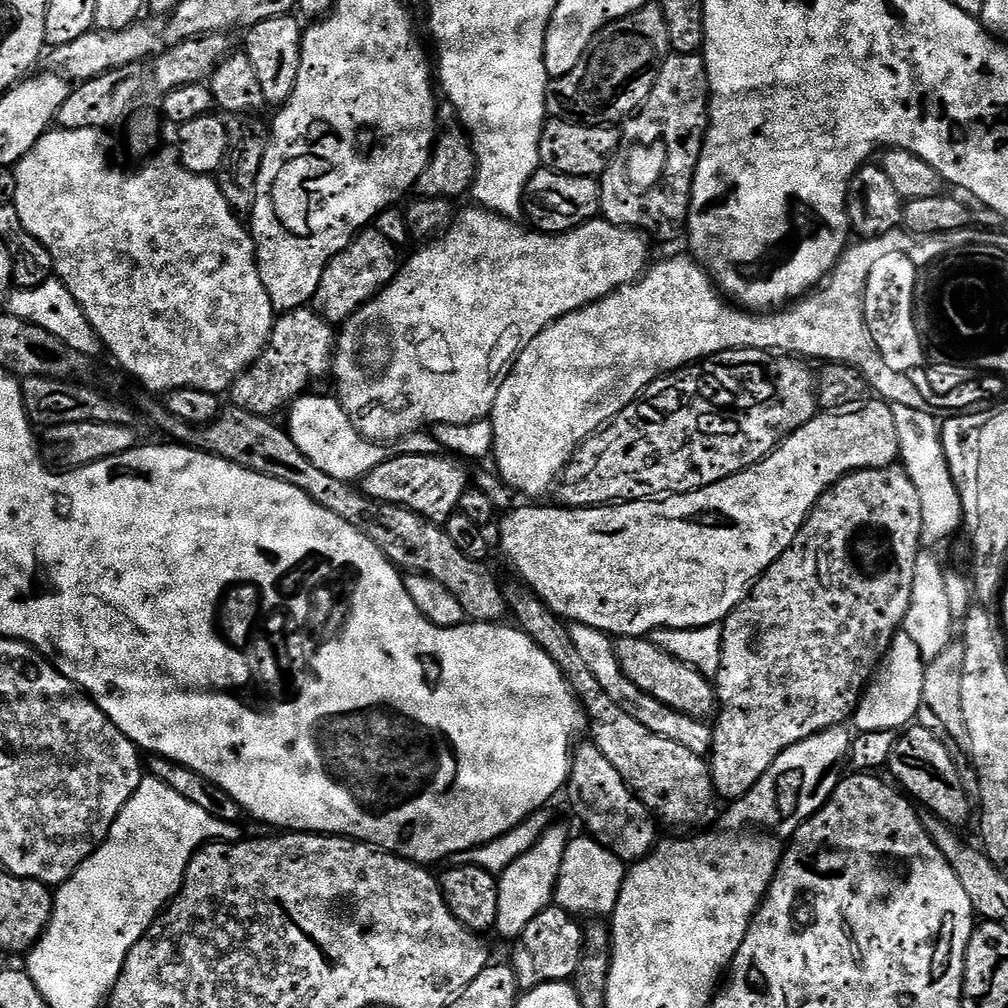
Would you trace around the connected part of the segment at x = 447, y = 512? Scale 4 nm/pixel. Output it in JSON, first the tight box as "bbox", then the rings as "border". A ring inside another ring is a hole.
{"bbox":[362,454,470,526],"border":[[[393,454],[362,479],[362,491],[371,500],[409,508],[422,518],[443,526],[460,507],[462,494],[470,486],[470,474],[459,459],[448,454],[413,456]]]}

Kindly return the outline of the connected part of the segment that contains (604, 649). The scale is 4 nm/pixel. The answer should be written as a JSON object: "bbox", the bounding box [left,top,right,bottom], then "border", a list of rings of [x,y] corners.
{"bbox":[570,624,712,757],"border":[[[572,624],[570,638],[574,638],[574,647],[586,661],[586,666],[590,666],[594,678],[598,678],[602,690],[606,690],[606,694],[610,694],[610,698],[614,698],[614,702],[618,702],[618,706],[622,706],[622,710],[626,710],[626,714],[630,714],[630,718],[642,722],[642,726],[646,726],[646,730],[654,730],[654,734],[662,734],[662,738],[670,738],[674,742],[686,746],[686,750],[690,750],[694,754],[707,757],[711,753],[712,728],[705,721],[675,712],[670,706],[658,702],[650,694],[638,690],[638,686],[634,686],[634,682],[630,678],[626,678],[626,674],[618,662],[613,637],[585,624]]]}

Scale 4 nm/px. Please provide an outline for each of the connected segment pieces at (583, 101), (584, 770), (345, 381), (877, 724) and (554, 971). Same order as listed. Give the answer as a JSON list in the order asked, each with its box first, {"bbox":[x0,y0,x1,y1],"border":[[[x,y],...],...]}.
[{"bbox":[546,2,670,126],"border":[[[646,2],[636,12],[607,24],[590,42],[570,74],[549,79],[546,113],[571,124],[616,126],[640,111],[670,55],[666,14],[659,3]]]},{"bbox":[566,742,658,866],"border":[[[591,742],[577,747],[572,755],[572,769],[568,772],[566,796],[576,811],[576,816],[589,828],[591,839],[610,850],[625,866],[637,864],[652,853],[658,843],[658,821],[637,796],[628,788],[627,782],[614,770],[614,766]]]},{"bbox":[331,206,649,442],"border":[[[471,206],[464,213],[457,215],[447,229],[435,238],[427,241],[412,257],[405,259],[400,265],[400,271],[396,273],[391,282],[372,299],[372,308],[360,316],[360,320],[388,320],[388,328],[396,332],[396,364],[392,364],[392,372],[380,380],[380,384],[352,384],[352,368],[348,368],[348,360],[344,360],[344,344],[336,344],[336,350],[332,358],[331,375],[336,376],[335,395],[340,404],[344,407],[350,422],[360,431],[366,439],[377,442],[399,442],[413,432],[427,429],[429,426],[438,424],[469,424],[475,420],[482,420],[491,417],[494,398],[498,398],[498,390],[502,382],[508,377],[508,371],[512,364],[520,357],[520,351],[529,344],[546,326],[550,326],[558,318],[566,314],[576,312],[595,300],[601,300],[612,292],[620,291],[620,288],[632,284],[644,275],[649,267],[648,244],[645,233],[638,232],[634,228],[619,228],[609,220],[597,218],[578,226],[569,232],[537,232],[531,227],[519,228],[516,222],[500,216],[496,212],[489,212],[488,209],[479,206]]]},{"bbox":[854,631,926,732],"border":[[[904,631],[896,633],[888,653],[881,660],[871,680],[868,681],[864,695],[854,713],[855,731],[877,732],[886,730],[896,732],[903,730],[917,719],[920,703],[922,702],[922,678],[926,661],[918,650],[918,645],[910,639],[910,634]]]},{"bbox":[510,906,586,989],"border":[[[549,906],[541,910],[537,917],[515,941],[510,963],[516,972],[521,989],[537,988],[543,984],[562,984],[571,981],[586,951],[584,928],[573,913],[559,906]]]}]

